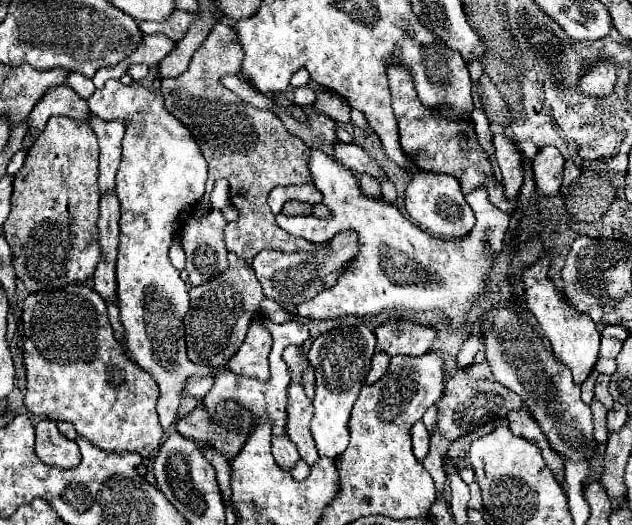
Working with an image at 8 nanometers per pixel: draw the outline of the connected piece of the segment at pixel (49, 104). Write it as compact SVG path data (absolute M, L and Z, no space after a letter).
M69 86L49 88L41 96L41 100L35 104L33 112L27 118L27 132L23 138L23 148L29 150L29 146L43 132L43 128L51 116L69 116L69 118L87 120L87 114L89 114L87 102L83 98L79 98Z

